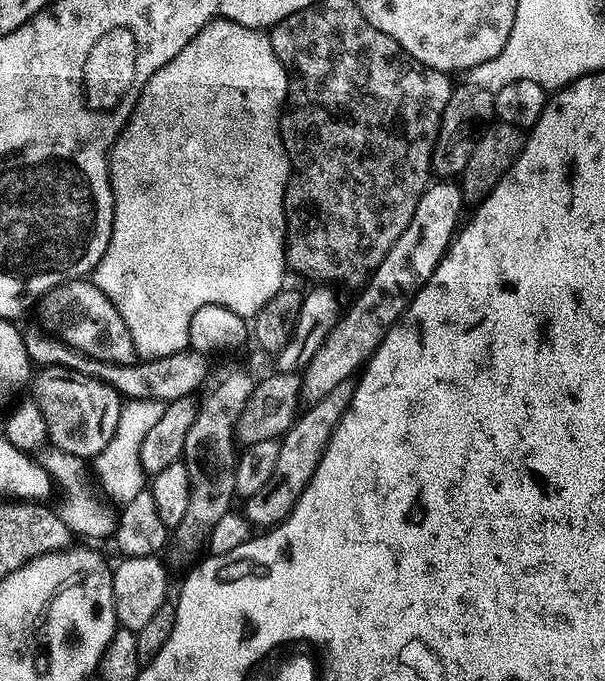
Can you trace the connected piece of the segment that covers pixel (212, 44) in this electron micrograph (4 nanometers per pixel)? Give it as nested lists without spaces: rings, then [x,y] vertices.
[[[223,18],[212,20],[199,32],[162,70],[158,70],[146,82],[132,116],[112,144],[108,154],[108,177],[112,183],[112,233],[106,246],[106,254],[94,269],[94,281],[106,298],[114,304],[118,314],[130,330],[137,357],[151,358],[183,352],[188,348],[190,318],[194,318],[202,306],[217,304],[234,310],[234,314],[252,318],[256,312],[271,302],[285,287],[284,272],[284,195],[290,179],[288,151],[280,137],[280,117],[288,99],[288,72],[274,54],[271,35],[258,28],[247,28],[237,20]]]

